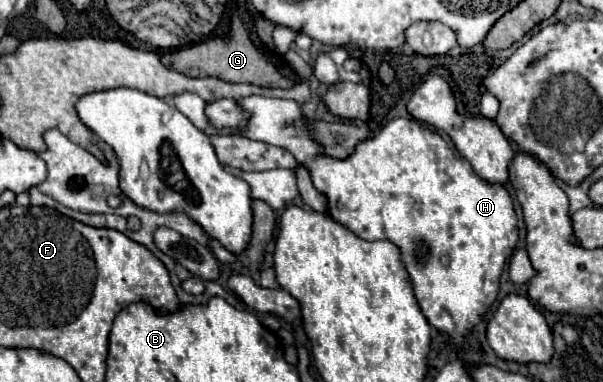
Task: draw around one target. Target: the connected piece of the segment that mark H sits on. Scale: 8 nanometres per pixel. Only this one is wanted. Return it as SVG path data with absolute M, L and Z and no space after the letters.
M182 93L174 95L172 103L178 111L182 111L198 129L208 135L242 135L254 141L264 141L282 149L288 149L298 165L308 169L312 185L326 195L328 199L328 215L350 229L356 237L366 241L388 239L392 241L400 253L402 263L408 271L412 291L420 311L426 321L446 335L448 343L462 345L466 337L474 331L480 319L490 311L492 303L498 297L498 281L504 269L506 259L512 255L512 249L518 241L516 233L516 213L512 207L512 199L502 185L490 185L482 181L468 161L454 157L448 143L428 129L424 123L408 117L392 119L384 125L384 129L366 141L362 141L354 155L344 161L332 157L308 157L304 155L302 143L308 143L306 133L300 129L304 121L302 109L294 101L272 99L272 97L242 97L236 103L244 113L248 113L248 121L236 129L218 129L204 115L204 101L198 95Z

